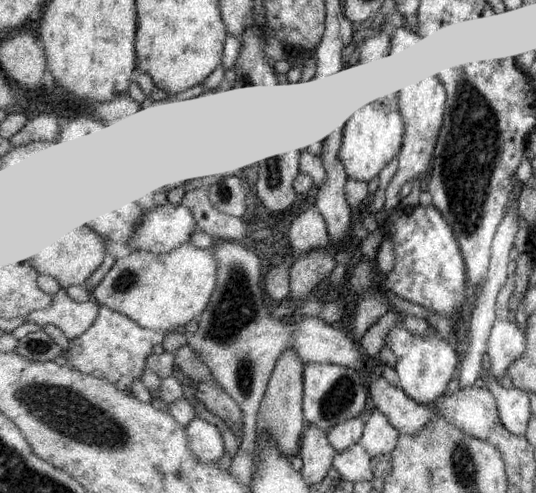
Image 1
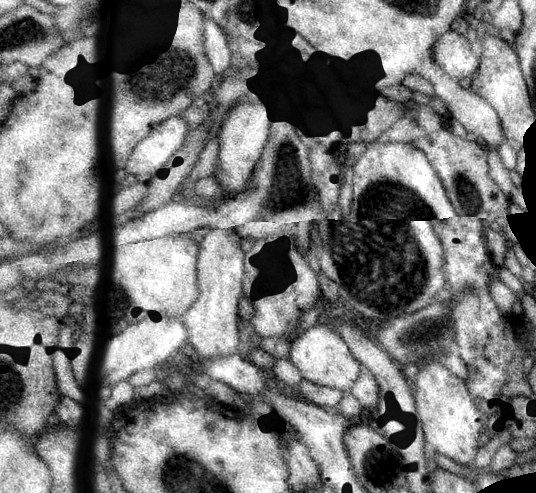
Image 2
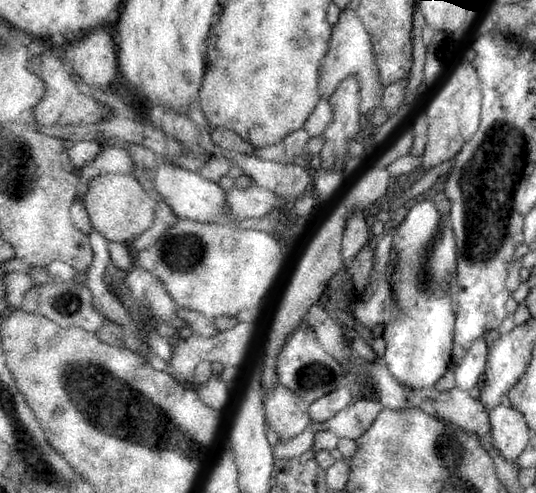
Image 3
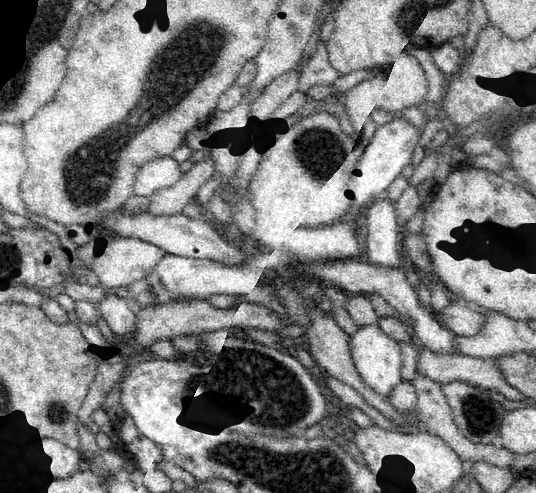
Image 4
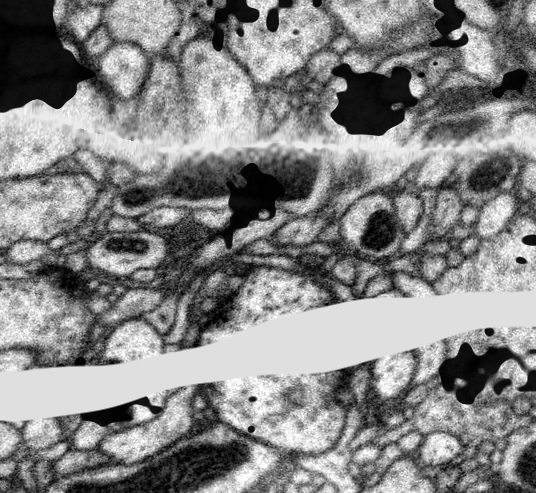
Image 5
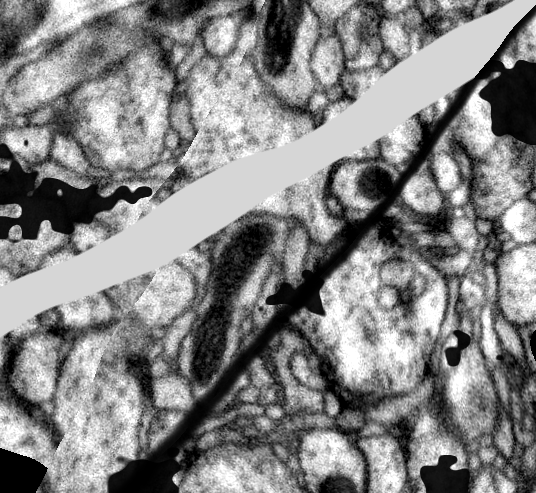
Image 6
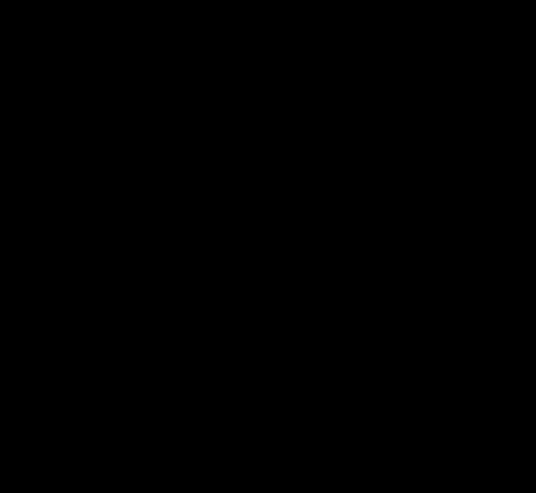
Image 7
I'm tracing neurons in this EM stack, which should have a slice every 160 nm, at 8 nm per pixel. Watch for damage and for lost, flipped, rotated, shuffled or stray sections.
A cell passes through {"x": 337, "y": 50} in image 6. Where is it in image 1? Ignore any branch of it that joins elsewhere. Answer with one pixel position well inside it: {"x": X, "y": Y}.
{"x": 317, "y": 453}

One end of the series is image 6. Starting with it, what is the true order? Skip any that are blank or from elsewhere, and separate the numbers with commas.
6, 5, 1, 3, 4, 2

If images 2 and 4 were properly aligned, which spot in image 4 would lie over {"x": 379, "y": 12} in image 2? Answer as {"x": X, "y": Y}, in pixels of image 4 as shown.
{"x": 7, "y": 384}

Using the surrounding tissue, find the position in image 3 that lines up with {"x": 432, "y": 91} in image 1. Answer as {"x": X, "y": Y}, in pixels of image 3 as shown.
{"x": 458, "y": 102}

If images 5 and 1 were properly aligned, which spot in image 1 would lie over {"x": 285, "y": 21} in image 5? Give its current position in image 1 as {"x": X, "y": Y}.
{"x": 102, "y": 364}

